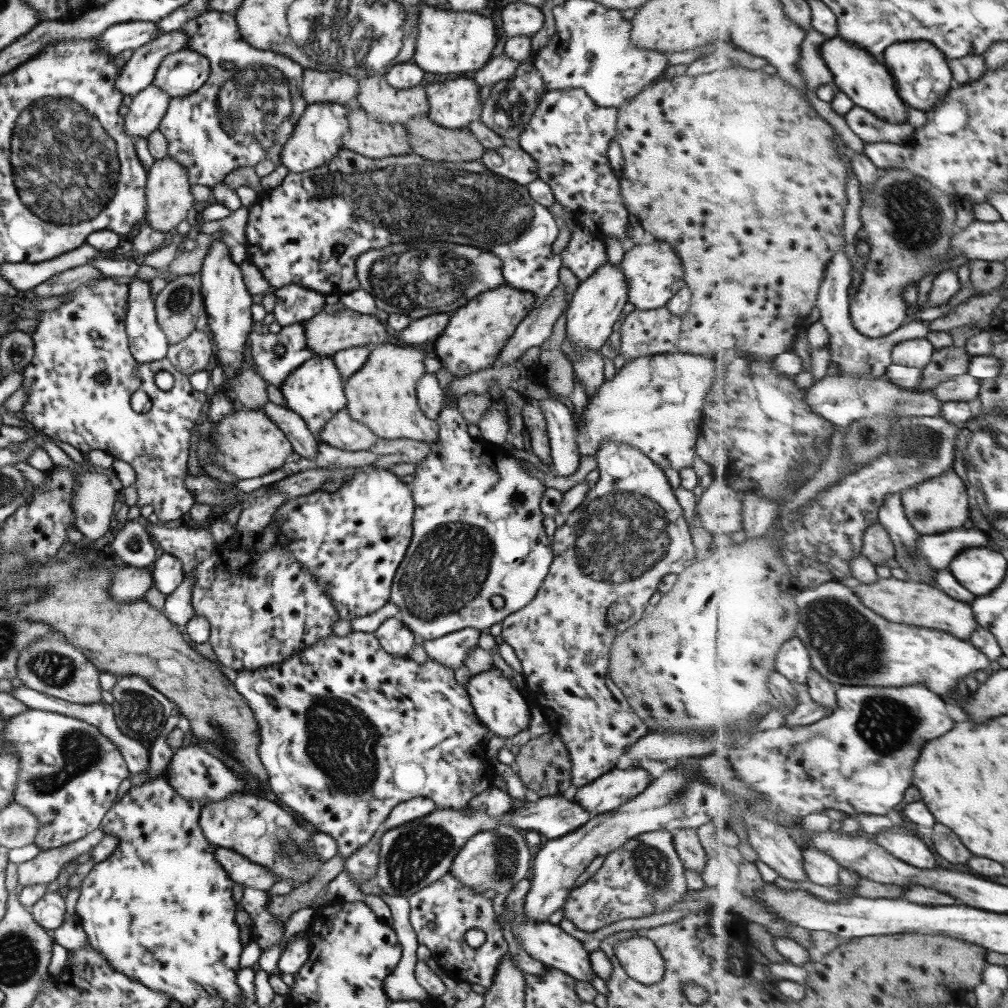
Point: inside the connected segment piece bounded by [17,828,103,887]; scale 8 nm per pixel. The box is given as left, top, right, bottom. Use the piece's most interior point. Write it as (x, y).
(43, 868)

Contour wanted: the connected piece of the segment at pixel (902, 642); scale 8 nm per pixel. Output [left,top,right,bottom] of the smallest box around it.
[796,581,991,696]

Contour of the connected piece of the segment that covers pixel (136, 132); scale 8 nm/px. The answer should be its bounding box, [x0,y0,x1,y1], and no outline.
[123,84,169,141]

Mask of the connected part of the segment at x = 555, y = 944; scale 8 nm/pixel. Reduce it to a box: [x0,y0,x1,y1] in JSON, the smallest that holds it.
[503,879,593,982]

